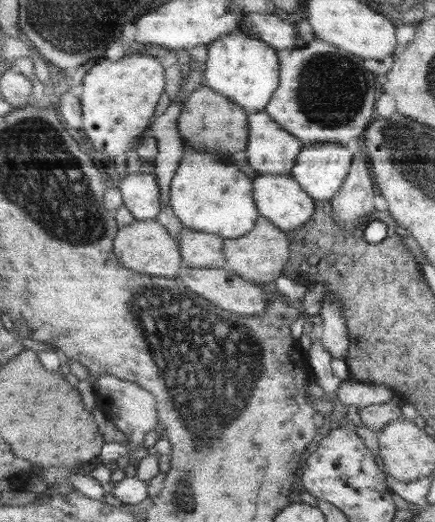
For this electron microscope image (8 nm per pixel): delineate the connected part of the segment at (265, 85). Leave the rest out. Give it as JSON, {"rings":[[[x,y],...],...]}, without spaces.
{"rings":[[[239,30],[212,42],[209,52],[206,85],[240,104],[248,114],[268,110],[281,86],[281,58],[275,47]]]}

